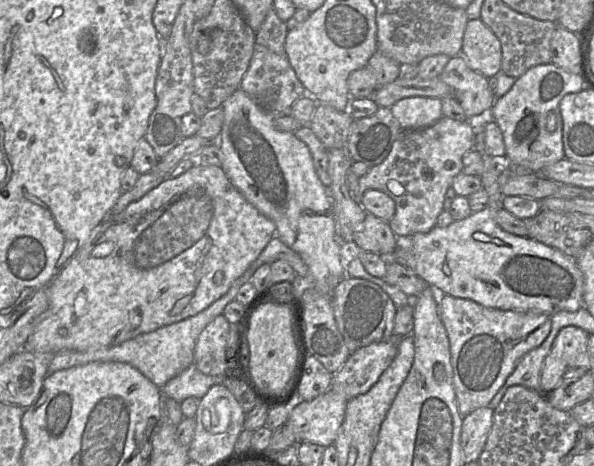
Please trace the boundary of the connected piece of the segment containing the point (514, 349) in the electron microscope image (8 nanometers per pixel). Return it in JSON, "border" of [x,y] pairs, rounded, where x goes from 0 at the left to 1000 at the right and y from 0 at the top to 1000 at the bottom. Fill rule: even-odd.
{"border":[[[739,633],[742,689],[756,727],[763,822],[778,895],[820,873],[874,773],[909,742],[928,708],[928,678],[815,659],[798,646]]]}

